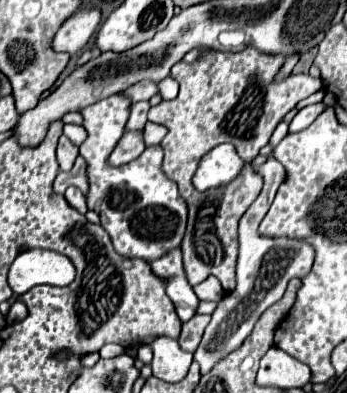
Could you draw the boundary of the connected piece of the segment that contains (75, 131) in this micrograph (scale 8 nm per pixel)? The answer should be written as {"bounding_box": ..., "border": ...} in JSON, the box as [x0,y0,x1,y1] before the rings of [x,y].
{"bounding_box":[63,124,85,145],"border":[[[64,124],[63,134],[69,137],[75,145],[81,145],[85,141],[85,129],[81,125]]]}

